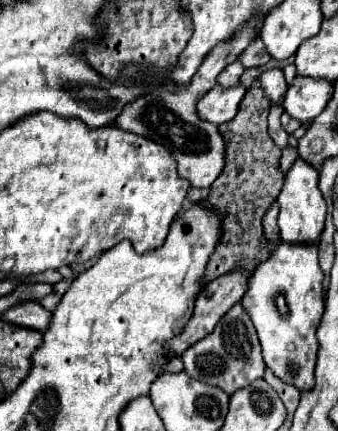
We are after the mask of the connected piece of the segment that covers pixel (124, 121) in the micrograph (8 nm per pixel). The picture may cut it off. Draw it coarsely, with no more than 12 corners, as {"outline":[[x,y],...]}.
{"outline":[[248,21],[204,57],[186,87],[124,105],[114,127],[164,145],[178,177],[206,189],[224,167],[200,95],[256,39]]}

